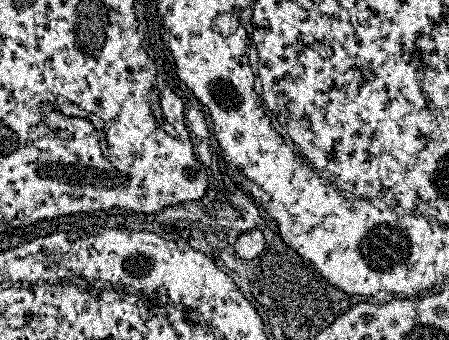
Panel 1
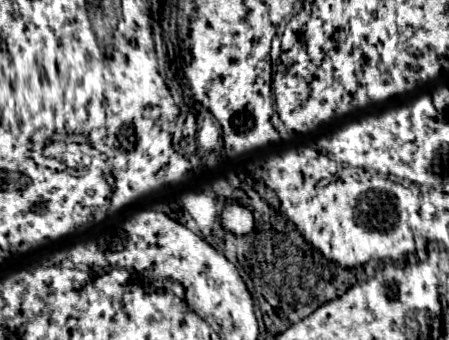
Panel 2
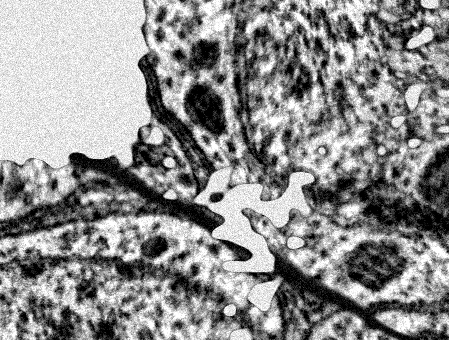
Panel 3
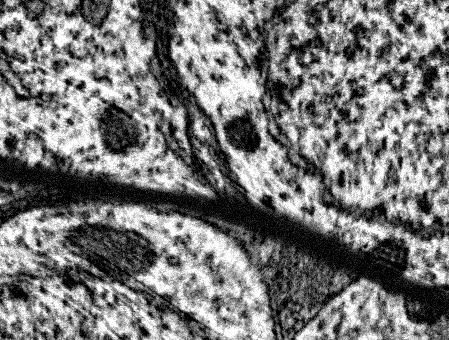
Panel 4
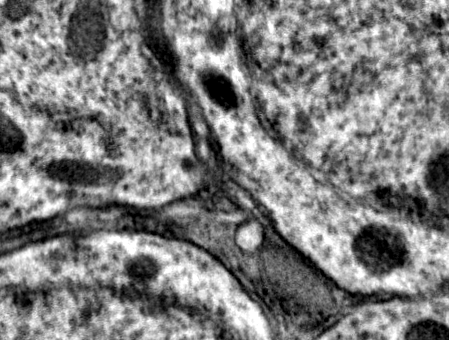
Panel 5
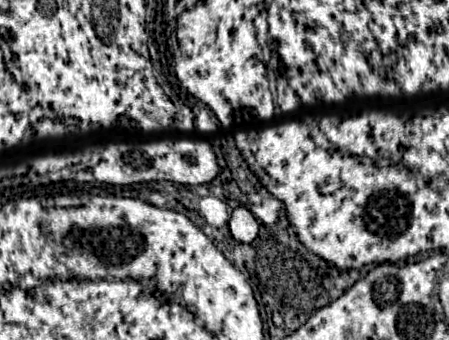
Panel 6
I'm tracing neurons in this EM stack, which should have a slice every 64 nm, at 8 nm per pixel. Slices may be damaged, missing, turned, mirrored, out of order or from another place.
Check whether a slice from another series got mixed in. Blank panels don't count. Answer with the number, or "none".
none

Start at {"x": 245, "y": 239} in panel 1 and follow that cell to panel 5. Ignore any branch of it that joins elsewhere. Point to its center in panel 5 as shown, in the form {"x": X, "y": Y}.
{"x": 251, "y": 237}

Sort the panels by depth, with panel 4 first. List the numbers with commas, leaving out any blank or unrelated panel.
4, 6, 2, 1, 5, 3

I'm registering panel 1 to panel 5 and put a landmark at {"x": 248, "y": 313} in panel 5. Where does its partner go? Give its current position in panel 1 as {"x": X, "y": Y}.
{"x": 242, "y": 312}

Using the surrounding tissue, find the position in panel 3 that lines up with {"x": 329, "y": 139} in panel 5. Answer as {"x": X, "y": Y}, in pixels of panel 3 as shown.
{"x": 318, "y": 161}

